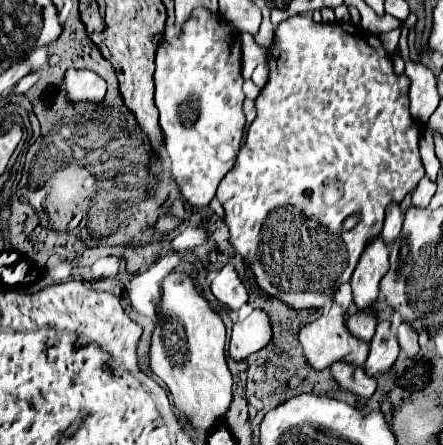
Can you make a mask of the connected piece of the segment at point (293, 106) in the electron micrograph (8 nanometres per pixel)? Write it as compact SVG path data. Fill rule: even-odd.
M291 16L283 24L275 28L275 40L269 48L269 80L261 92L261 96L255 100L257 106L257 118L249 126L243 148L239 150L237 162L233 170L227 172L227 176L221 180L217 188L217 198L223 204L225 210L225 222L231 230L231 246L251 264L257 284L263 292L279 298L287 306L299 310L299 308L323 308L333 300L333 294L341 282L351 280L351 274L361 258L363 248L371 238L375 238L383 228L383 218L389 202L401 202L415 184L423 178L423 162L419 156L419 124L409 114L409 78L405 74L397 76L393 72L391 56L381 46L379 38L351 22L339 22L339 24L323 24L313 22L311 16ZM357 214L357 226L343 232L343 222L347 216Z

